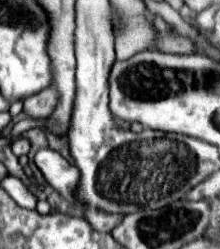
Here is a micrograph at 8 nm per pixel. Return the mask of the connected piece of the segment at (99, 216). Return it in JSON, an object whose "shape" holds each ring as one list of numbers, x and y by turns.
{"shape":[[86,210,84,216,98,232,110,232,122,218,120,214,104,214,104,212,94,212,94,210]]}

